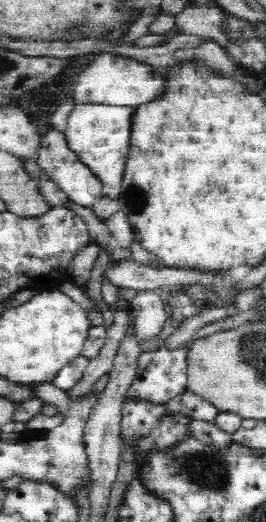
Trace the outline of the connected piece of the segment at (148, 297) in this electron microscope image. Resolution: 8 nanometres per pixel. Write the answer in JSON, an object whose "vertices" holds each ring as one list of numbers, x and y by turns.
{"vertices":[[140,290,136,292,136,296,128,301,128,306,134,313,136,341,139,342,139,345,144,339,160,332,165,321,165,308,163,300,156,291]]}

